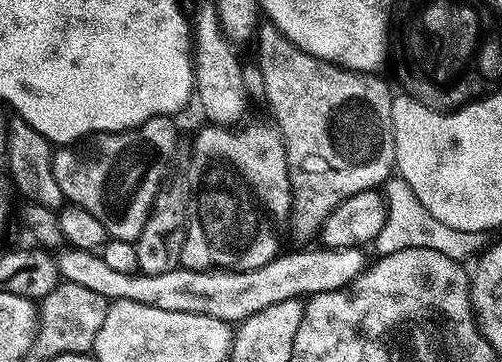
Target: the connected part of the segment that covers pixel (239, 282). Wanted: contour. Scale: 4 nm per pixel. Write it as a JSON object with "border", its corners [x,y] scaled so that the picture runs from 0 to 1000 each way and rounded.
{"border":[[[137,680],[125,682],[114,699],[112,721],[118,765],[129,782],[185,801],[213,834],[261,829],[287,845],[311,845],[319,856],[414,867],[414,878],[480,890],[518,856],[534,856],[534,845],[550,845],[550,834],[616,823],[629,812],[695,796],[697,782],[733,738],[733,715],[729,718],[721,699],[727,693],[719,682],[633,685],[618,685],[606,696],[562,691],[534,724],[526,724],[526,735],[484,751],[400,751],[357,735],[335,746],[335,757],[287,757],[279,749],[237,757],[207,727],[207,713],[193,693],[177,696]]]}

